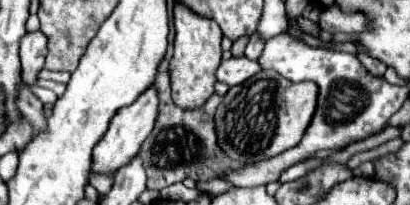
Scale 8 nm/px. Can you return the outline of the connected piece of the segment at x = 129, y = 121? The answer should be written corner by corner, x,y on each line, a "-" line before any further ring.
149,86
149,90
143,92
133,104
123,106
123,110
119,110
119,114
115,114
115,118
111,118
111,126
107,128
107,134
103,134
99,144
95,144
93,170
109,176
115,170
119,170
121,166
125,166
127,162
131,162
135,158
135,154
139,152
143,140
151,134
157,114
159,114
157,90
155,90
155,86

